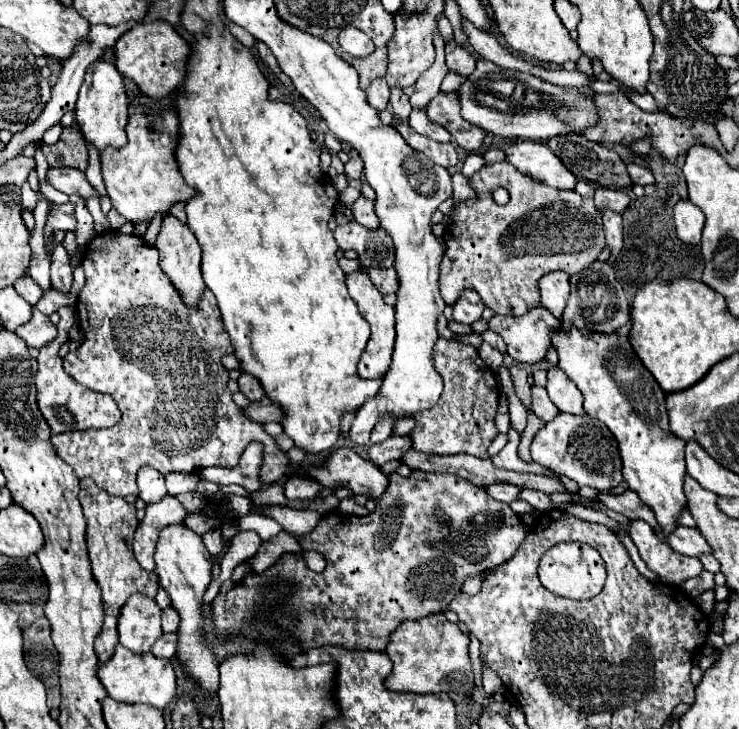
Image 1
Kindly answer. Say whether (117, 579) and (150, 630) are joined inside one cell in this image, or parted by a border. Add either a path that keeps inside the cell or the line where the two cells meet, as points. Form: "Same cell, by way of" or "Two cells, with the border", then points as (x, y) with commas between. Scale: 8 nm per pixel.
Two cells, with the border (119, 643), (117, 631), (118, 616), (126, 600), (132, 594), (137, 593), (155, 598)

